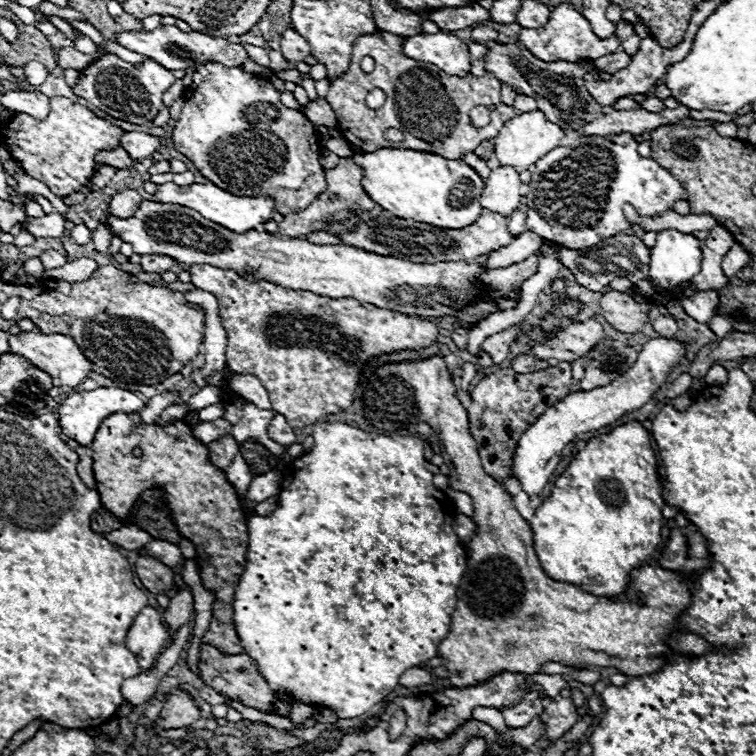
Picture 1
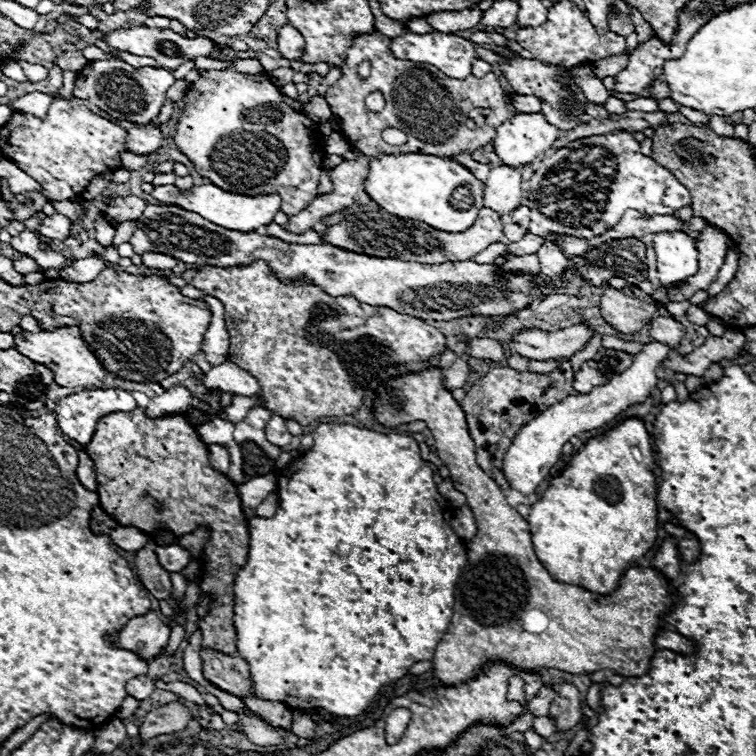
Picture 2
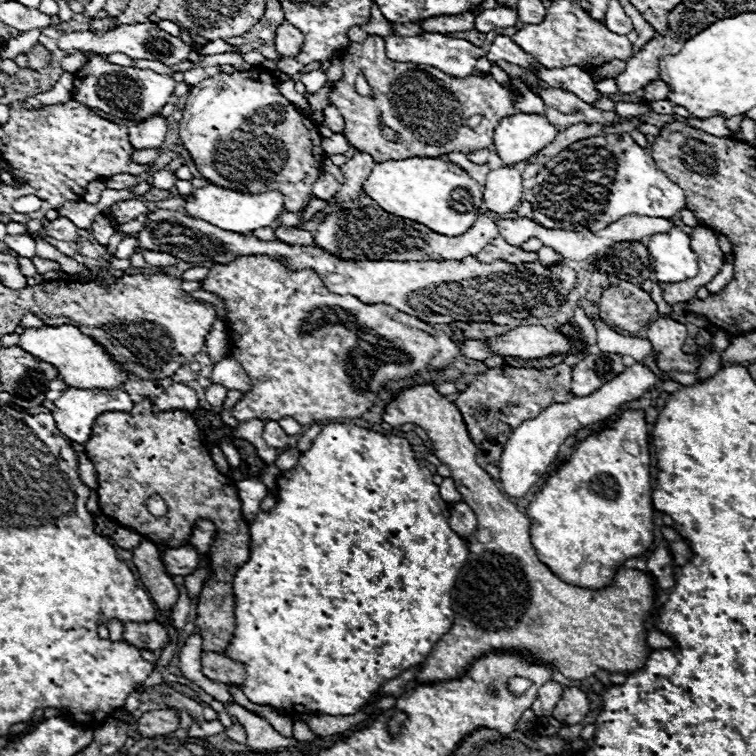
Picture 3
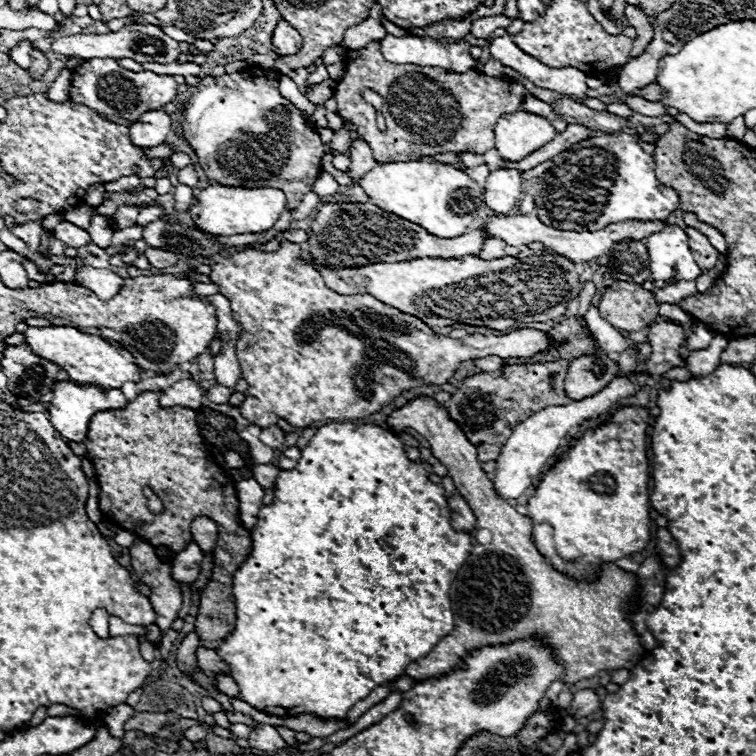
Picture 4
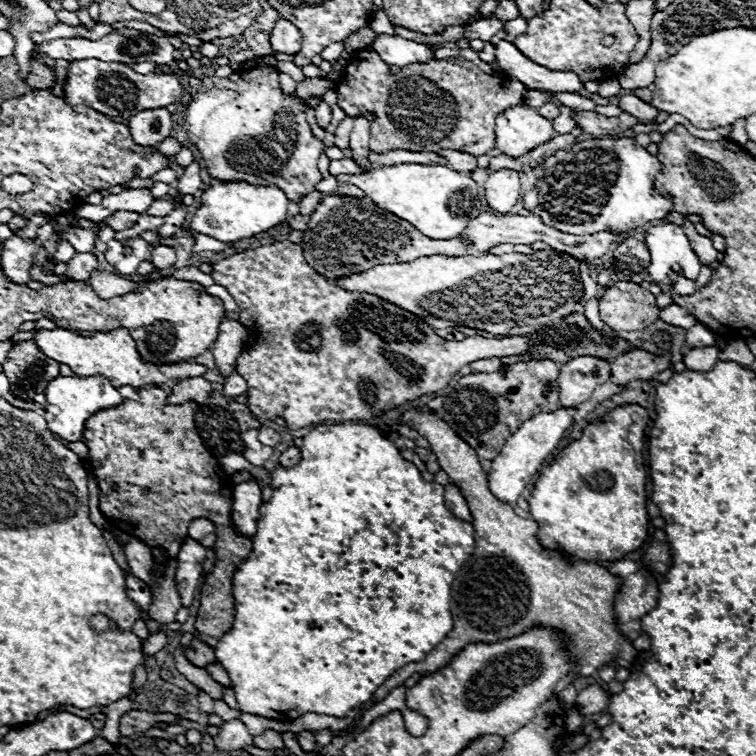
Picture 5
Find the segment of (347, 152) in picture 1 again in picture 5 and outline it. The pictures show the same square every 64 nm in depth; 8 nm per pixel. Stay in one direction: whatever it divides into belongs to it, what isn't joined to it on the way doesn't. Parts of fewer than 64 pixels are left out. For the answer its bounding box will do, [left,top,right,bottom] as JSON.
[334,118,352,150]

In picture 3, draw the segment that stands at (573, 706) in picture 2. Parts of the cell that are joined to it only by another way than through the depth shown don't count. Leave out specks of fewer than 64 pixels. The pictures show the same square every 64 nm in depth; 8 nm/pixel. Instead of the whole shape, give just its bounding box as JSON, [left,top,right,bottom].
[552,688,590,724]

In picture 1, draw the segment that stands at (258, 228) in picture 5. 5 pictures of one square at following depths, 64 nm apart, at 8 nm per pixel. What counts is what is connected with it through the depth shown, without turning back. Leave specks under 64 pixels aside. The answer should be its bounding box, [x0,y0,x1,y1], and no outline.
[156,182,274,232]

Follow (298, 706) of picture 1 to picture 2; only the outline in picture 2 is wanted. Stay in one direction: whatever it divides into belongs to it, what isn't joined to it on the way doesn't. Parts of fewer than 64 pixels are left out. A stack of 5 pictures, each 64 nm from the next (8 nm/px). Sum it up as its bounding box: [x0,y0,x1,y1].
[292,710,314,738]

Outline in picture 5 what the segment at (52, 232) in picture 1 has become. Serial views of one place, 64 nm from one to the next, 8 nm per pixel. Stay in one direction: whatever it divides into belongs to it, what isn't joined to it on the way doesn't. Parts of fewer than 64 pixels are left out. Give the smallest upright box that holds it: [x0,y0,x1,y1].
[62,226,96,252]

